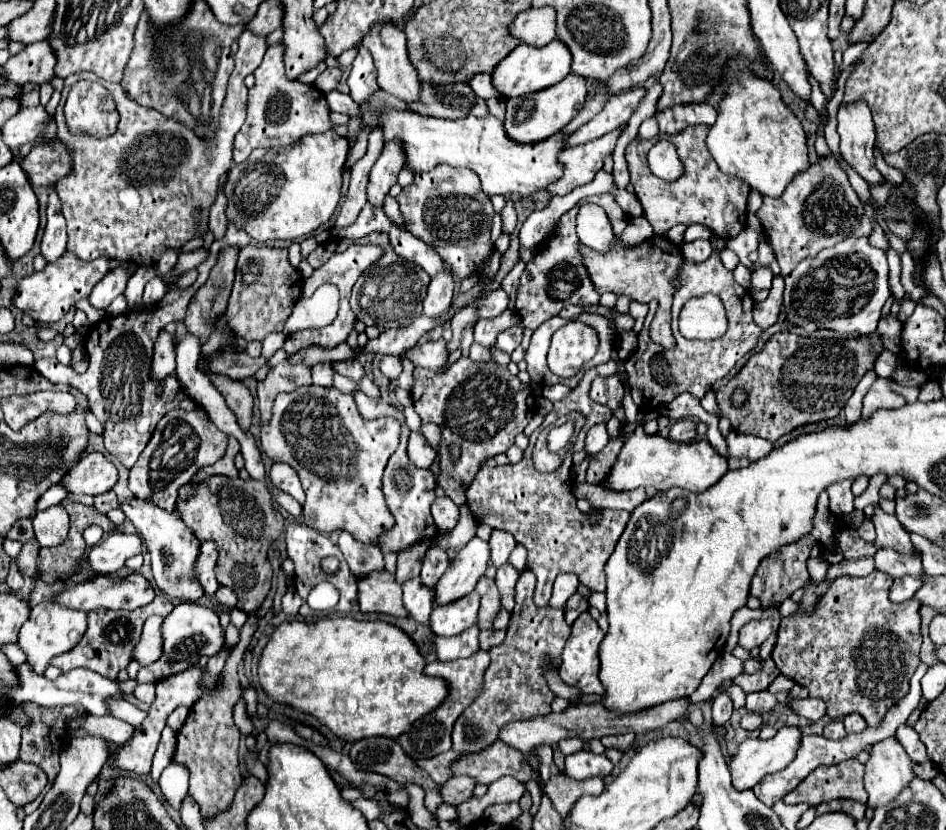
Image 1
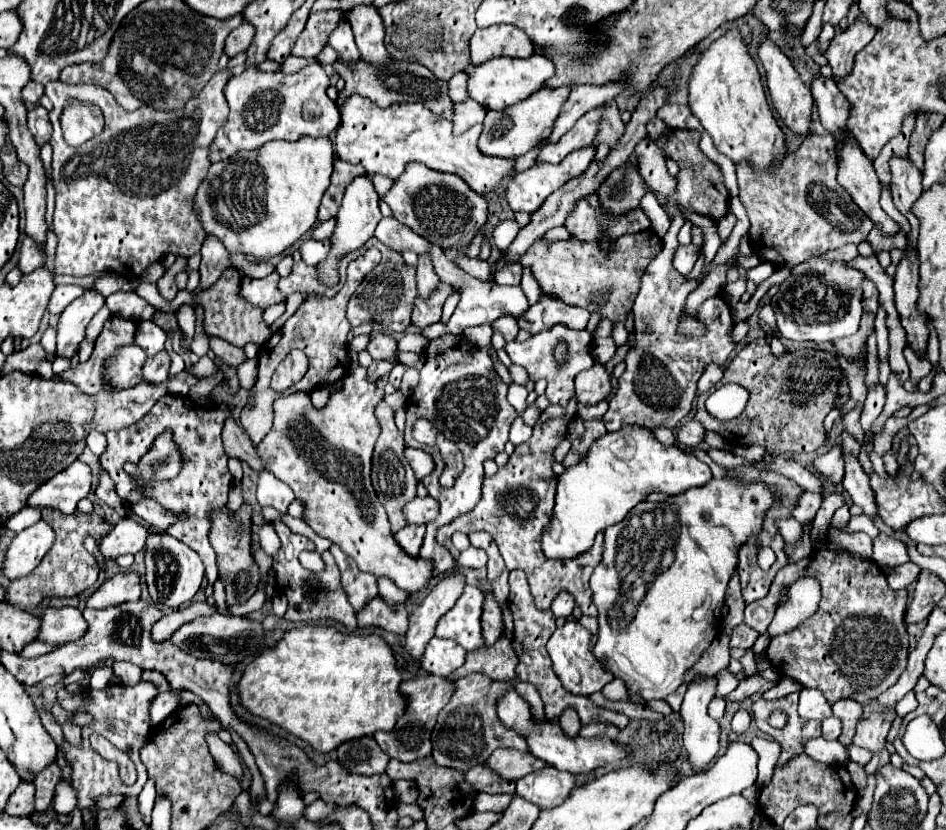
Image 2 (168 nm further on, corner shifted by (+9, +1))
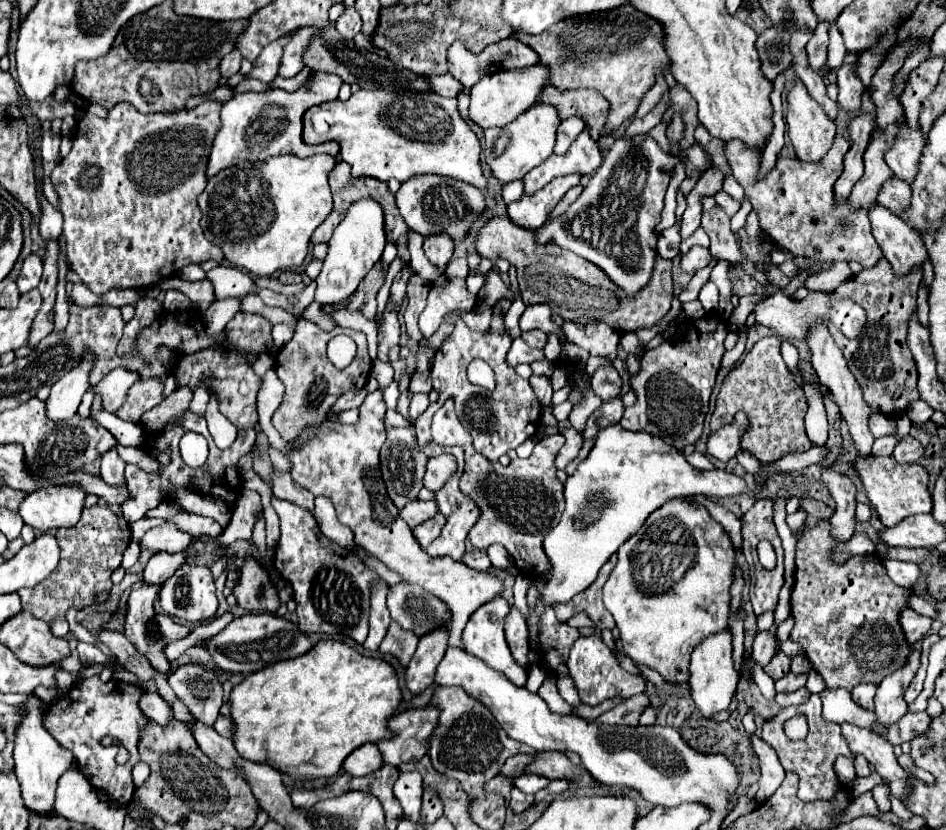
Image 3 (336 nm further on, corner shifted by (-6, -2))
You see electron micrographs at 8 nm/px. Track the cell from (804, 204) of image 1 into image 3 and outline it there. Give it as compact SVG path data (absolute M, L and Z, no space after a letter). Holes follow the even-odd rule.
M836 137L830 151L818 163L806 163L802 159L778 157L774 169L758 179L754 169L760 169L762 153L748 151L742 143L728 143L728 161L732 163L732 175L744 187L752 209L760 217L762 231L770 241L790 251L792 255L814 257L816 261L858 261L864 267L872 267L882 251L872 235L868 211L864 207L852 207L850 199L840 201L834 193L834 183L842 175L844 153L850 143L844 137Z

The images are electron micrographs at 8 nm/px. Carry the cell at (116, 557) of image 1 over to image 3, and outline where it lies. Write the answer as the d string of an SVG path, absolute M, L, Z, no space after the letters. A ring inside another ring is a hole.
M166 523L162 527L152 527L146 531L146 535L140 539L140 547L150 549L152 553L178 553L184 551L188 547L188 543L192 541L192 537L176 527L172 527L172 523Z

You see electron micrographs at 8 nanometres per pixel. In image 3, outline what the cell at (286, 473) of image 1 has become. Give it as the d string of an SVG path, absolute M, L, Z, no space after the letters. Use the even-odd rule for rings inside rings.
M272 497L272 507L280 517L281 533L274 553L274 565L294 591L300 631L330 635L344 633L356 643L364 643L368 637L370 613L368 587L372 579L378 579L378 575L370 571L352 551L328 541L318 531L316 519L308 509L278 497Z

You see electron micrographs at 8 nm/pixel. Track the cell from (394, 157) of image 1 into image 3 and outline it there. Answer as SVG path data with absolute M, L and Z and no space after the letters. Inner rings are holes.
M364 197L354 201L344 217L344 221L334 229L330 239L330 249L324 259L324 267L316 277L316 303L330 305L348 299L362 277L372 269L372 265L380 259L386 245L386 231L384 231L384 211L380 203L372 197Z

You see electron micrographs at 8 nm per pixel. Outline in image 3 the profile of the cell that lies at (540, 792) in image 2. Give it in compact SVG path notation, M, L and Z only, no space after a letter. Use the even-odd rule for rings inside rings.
M524 773L524 775L520 775L520 777L516 779L514 787L518 787L518 789L520 789L522 793L534 795L536 791L544 789L544 787L546 787L548 783L550 783L550 781L548 781L546 777L542 777L542 775L534 775L534 773Z

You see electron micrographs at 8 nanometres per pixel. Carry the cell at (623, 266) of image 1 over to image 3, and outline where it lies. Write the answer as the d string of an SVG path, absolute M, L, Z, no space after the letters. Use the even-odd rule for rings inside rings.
M494 217L478 235L476 249L482 257L488 259L504 258L518 271L518 283L522 291L524 303L546 303L550 305L552 313L560 315L562 319L570 319L574 323L590 323L602 321L610 325L618 333L636 331L640 327L654 327L660 323L672 303L672 261L656 255L654 273L636 295L628 295L612 283L612 279L588 259L570 253L556 243L540 245L536 241L534 229L524 229L512 223L508 217Z

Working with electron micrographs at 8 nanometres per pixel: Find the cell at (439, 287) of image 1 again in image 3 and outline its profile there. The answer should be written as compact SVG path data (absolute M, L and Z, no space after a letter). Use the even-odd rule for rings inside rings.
M448 235L424 237L424 253L430 259L430 263L440 269L440 273L446 271L446 265L452 257L452 251L454 251L454 241L448 239Z

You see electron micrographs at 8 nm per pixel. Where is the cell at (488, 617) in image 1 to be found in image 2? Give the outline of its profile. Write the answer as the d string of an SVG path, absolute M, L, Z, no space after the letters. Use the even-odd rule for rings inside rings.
M487 592L485 604L483 604L483 616L481 616L481 626L483 626L483 638L489 646L493 646L501 634L503 634L503 618L501 618L501 608L497 600L493 598L491 592Z

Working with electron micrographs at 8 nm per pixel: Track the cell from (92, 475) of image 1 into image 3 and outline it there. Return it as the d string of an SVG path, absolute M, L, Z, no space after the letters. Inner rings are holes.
M50 485L30 493L20 503L20 517L38 533L72 527L80 521L86 493L80 485Z

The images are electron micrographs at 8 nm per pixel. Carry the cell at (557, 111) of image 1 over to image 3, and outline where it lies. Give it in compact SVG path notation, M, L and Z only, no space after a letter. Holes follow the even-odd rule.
M536 105L530 107L524 115L516 117L512 123L504 127L490 127L484 131L484 157L492 167L494 175L502 181L522 179L532 167L538 167L544 159L548 159L556 145L556 129L560 125L558 109L554 105Z

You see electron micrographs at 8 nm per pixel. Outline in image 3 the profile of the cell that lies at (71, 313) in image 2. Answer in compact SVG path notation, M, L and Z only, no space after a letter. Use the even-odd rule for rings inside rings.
M84 351L82 359L78 361L78 365L74 369L70 369L60 381L56 381L52 385L50 397L46 401L48 419L52 419L52 421L70 419L78 411L82 395L90 387L88 377L92 373L94 361L96 361L94 353L92 351Z

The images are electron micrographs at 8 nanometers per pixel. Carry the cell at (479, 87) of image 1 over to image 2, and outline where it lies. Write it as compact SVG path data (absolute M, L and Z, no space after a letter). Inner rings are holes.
M457 72L449 78L449 98L453 102L461 102L467 100L467 72Z

